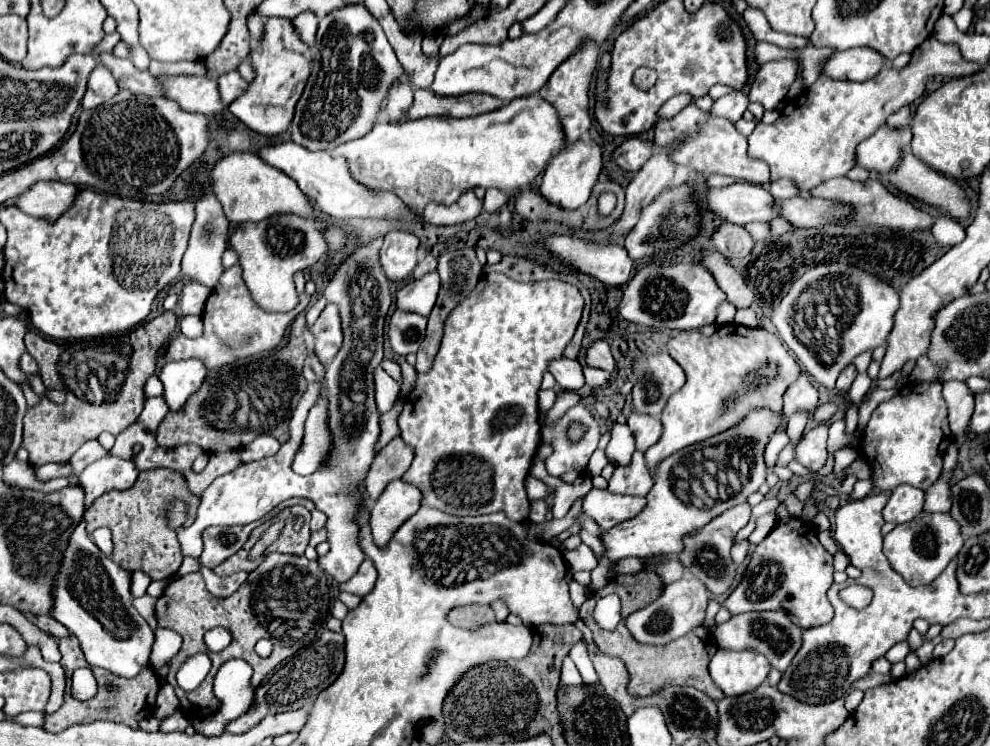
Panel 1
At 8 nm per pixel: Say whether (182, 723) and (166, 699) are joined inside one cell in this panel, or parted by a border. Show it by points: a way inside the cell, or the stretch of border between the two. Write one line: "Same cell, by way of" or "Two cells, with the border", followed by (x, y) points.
Two cells, with the border (161, 721), (175, 714), (177, 710), (180, 710)

